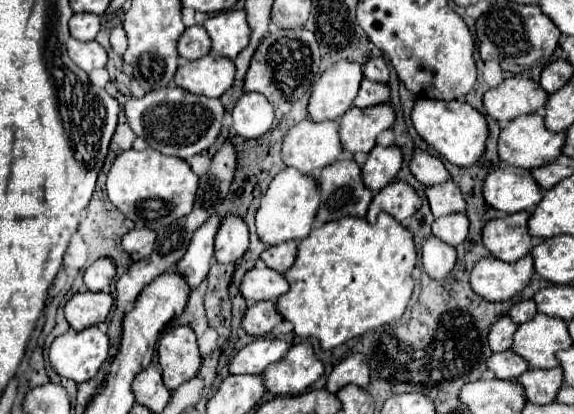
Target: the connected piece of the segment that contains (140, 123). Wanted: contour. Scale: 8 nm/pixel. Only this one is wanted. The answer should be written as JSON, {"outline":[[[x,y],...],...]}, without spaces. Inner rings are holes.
{"outline":[[[165,86],[147,92],[143,98],[131,98],[125,104],[125,114],[131,130],[145,138],[153,150],[187,160],[215,144],[223,126],[225,106],[219,98],[191,94],[179,86]]]}

